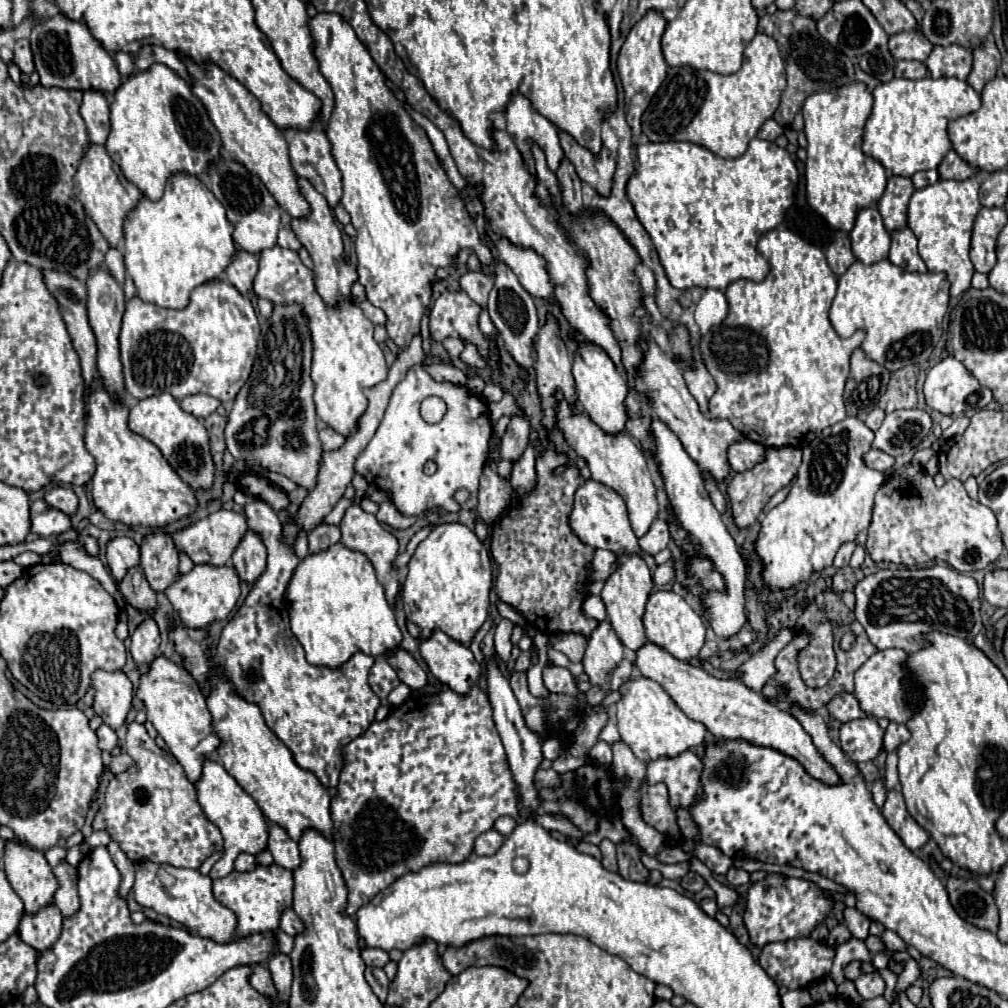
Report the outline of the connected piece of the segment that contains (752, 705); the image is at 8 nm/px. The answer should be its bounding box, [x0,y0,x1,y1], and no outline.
[635,642,841,786]

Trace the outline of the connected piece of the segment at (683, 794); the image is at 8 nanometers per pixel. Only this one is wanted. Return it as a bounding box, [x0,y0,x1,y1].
[647,752,703,810]

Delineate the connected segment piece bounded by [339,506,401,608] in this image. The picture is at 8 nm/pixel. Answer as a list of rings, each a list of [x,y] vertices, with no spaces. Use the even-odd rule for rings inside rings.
[[[349,506],[339,528],[341,528],[341,534],[343,534],[341,542],[343,542],[349,550],[361,552],[361,554],[365,554],[365,556],[371,560],[371,564],[373,564],[373,568],[375,568],[375,572],[377,572],[379,584],[381,584],[383,590],[385,590],[387,602],[389,602],[391,608],[395,608],[397,596],[399,596],[399,592],[401,592],[399,568],[395,566],[395,560],[397,560],[397,554],[399,554],[399,542],[397,542],[397,538],[395,538],[393,534],[389,534],[389,532],[379,524],[379,520],[377,520],[373,514],[365,512],[361,506]]]

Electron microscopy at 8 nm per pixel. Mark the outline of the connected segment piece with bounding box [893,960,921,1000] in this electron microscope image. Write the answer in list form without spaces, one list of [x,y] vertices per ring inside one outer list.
[[[907,960],[905,962],[905,968],[903,968],[903,972],[899,974],[899,980],[897,980],[897,986],[895,986],[895,992],[893,992],[893,998],[897,1000],[899,998],[899,994],[901,992],[905,992],[917,978],[919,978],[919,966],[917,966],[917,962],[915,960]]]

